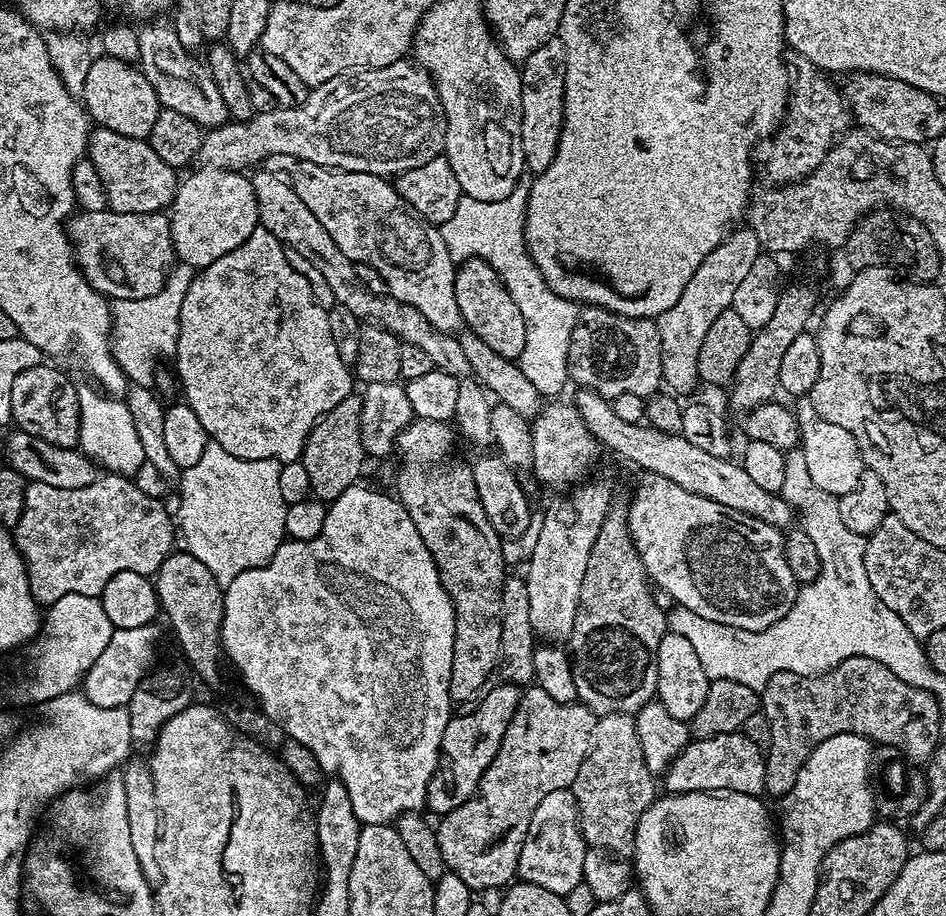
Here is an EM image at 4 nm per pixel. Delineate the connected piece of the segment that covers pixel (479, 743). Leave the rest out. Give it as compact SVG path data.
M494 684L475 701L476 708L469 707L464 710L469 712L464 712L461 716L460 713L453 715L442 734L440 757L426 790L427 811L436 812L437 817L454 810L476 792L482 774L488 769L490 762L494 762L498 746L502 746L506 726L510 726L510 718L518 708L521 689L514 684Z

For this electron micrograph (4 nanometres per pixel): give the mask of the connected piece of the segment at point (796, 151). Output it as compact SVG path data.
M791 50L784 53L784 65L788 71L788 102L784 109L783 119L779 128L771 137L772 153L764 164L764 172L772 179L771 183L776 186L796 184L799 180L811 176L814 169L821 164L836 143L838 137L847 132L850 127L850 113L844 99L844 93L839 87L831 84L829 77L814 62L810 62L802 54Z

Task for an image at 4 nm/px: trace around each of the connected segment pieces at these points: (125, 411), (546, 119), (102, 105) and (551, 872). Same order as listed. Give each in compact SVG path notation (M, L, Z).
M80 392L80 443L81 452L96 461L101 469L118 476L135 477L146 461L127 403L123 399L103 396L100 392Z
M558 38L548 40L520 68L522 82L522 154L529 173L546 170L554 162L560 131L564 121L564 83L566 82L566 50Z
M106 55L93 59L90 70L86 70L82 103L93 125L106 130L115 130L117 134L126 134L126 138L138 138L139 140L147 140L150 130L154 130L154 121L158 119L161 109L154 86L146 80L141 69L135 63Z
M569 789L554 790L554 794L546 794L546 798L538 802L538 810L534 810L534 818L530 818L516 871L523 883L542 886L542 890L567 897L568 892L583 881L582 862L585 851L586 841L580 835L576 799Z

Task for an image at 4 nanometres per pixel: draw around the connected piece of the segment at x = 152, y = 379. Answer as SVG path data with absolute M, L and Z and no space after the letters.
M177 263L168 273L166 282L158 294L137 300L117 300L111 305L112 335L110 348L121 373L129 376L133 385L151 389L157 383L156 352L175 353L176 339L180 333L182 298L190 290L196 270L188 264Z

